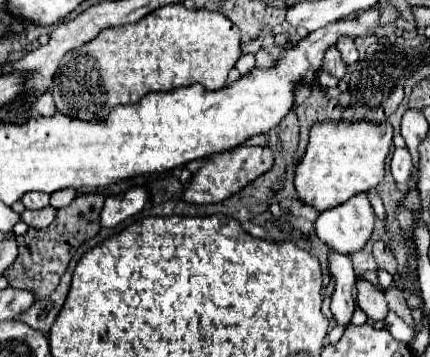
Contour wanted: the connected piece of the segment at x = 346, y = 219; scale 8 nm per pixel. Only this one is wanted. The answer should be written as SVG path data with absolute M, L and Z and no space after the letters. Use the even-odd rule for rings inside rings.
M366 191L356 193L346 203L322 211L316 219L316 235L334 251L350 255L366 245L374 229L374 207Z

